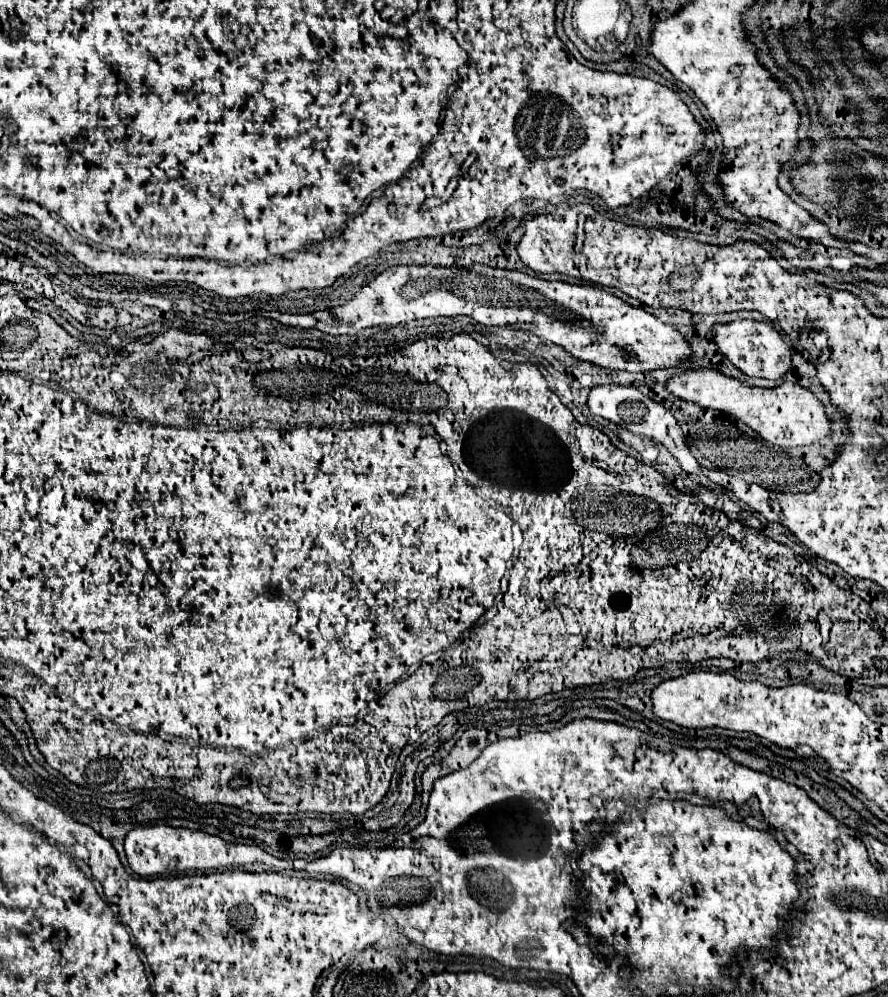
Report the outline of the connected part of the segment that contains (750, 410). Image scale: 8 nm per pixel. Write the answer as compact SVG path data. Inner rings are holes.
M699 368L671 376L665 382L665 390L683 402L699 404L701 408L713 408L727 416L741 418L743 424L753 428L763 440L775 446L805 446L829 434L829 420L823 406L807 388L799 386L799 383L783 382L773 388L759 388L747 386L739 378L725 376L717 368Z

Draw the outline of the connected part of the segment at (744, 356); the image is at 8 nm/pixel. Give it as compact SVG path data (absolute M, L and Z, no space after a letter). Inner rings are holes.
M735 320L729 324L715 324L711 328L711 342L717 346L717 350L733 362L743 374L747 376L761 376L777 380L791 368L791 350L783 342L781 334L767 326L765 322L757 320Z

